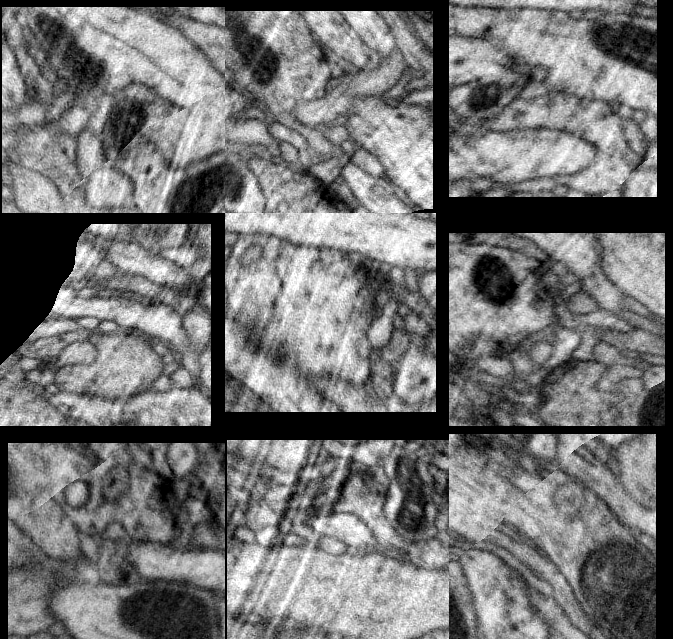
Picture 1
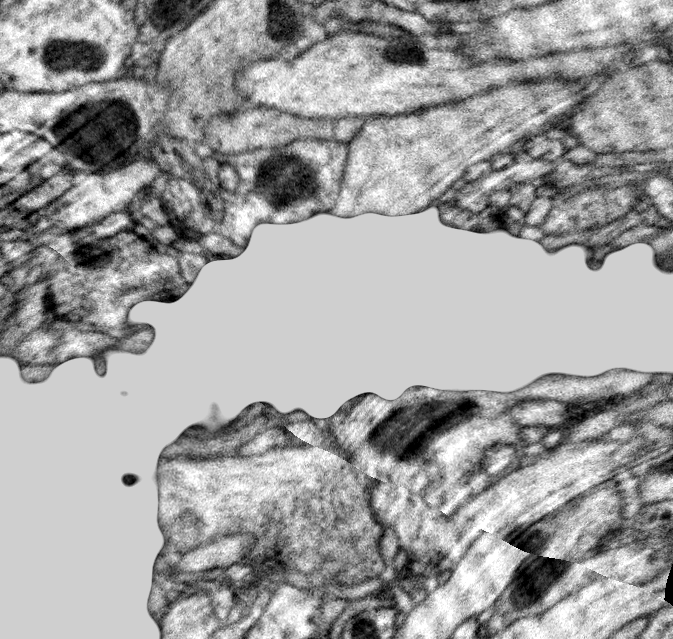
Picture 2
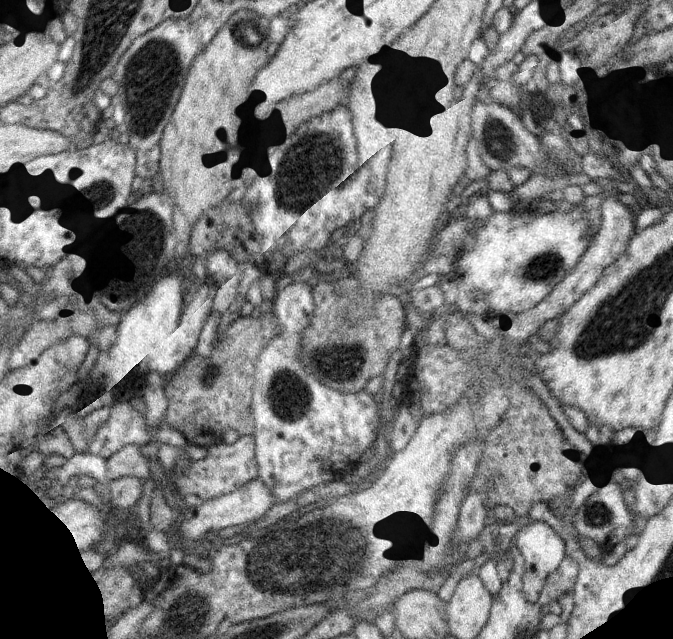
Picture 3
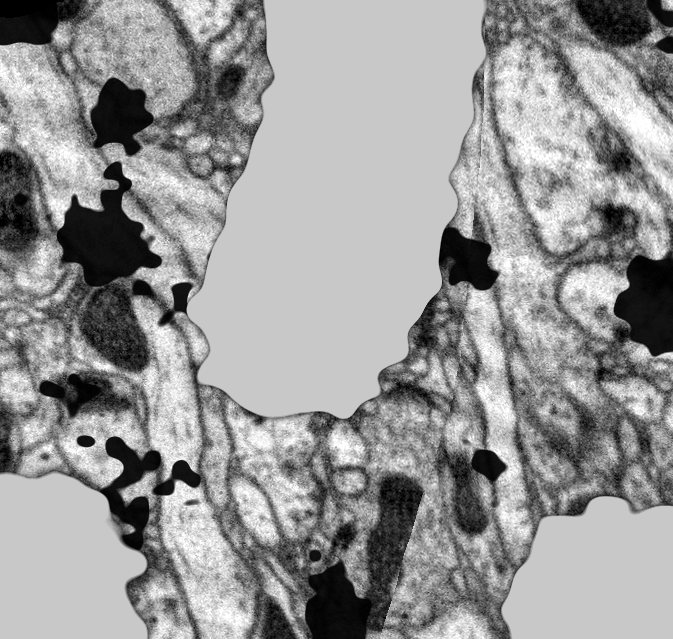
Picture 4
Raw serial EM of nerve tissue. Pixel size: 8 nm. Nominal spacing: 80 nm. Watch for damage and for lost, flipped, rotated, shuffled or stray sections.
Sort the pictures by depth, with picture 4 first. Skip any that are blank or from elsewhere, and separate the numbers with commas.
4, 1, 2, 3

